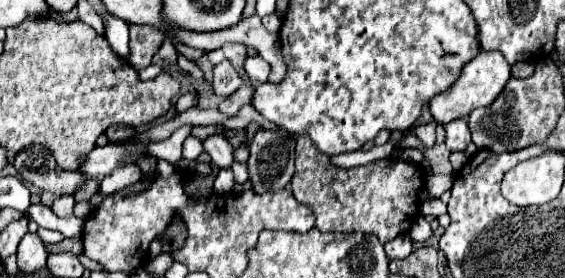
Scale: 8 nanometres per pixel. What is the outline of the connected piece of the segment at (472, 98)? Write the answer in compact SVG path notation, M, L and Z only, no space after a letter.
M480 51L478 57L466 65L462 75L454 81L454 85L450 89L446 89L430 99L428 109L434 117L434 121L442 123L442 125L446 125L454 119L468 117L472 109L490 105L498 97L498 93L504 89L508 79L510 79L510 65L504 61L504 55L500 55L496 51Z

